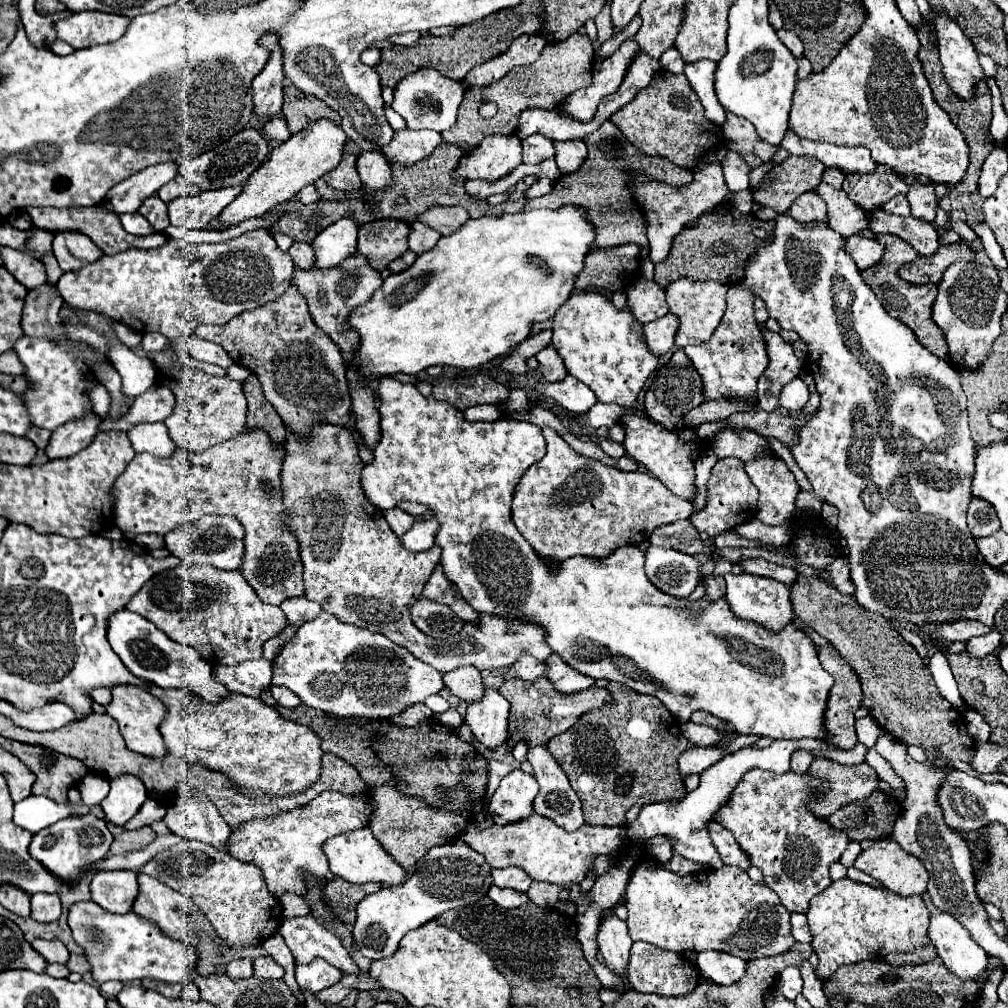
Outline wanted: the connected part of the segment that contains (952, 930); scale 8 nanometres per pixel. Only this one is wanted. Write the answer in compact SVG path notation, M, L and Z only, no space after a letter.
M925 893L923 899L931 911L929 939L937 947L937 953L943 959L945 967L963 981L977 981L987 971L989 955L969 937L967 929L963 929L963 925L957 923L953 915L937 911Z

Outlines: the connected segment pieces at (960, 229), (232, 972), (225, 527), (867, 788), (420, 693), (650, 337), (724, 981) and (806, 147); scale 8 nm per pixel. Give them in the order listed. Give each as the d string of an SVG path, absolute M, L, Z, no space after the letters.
M951 221L951 229L963 239L963 241L967 241L967 243L971 243L977 235L975 235L975 231L965 223L965 221Z
M235 959L225 965L227 977L231 979L249 979L253 975L253 961L251 959Z
M205 515L195 523L179 525L165 535L165 547L181 559L181 563L211 563L219 569L239 569L245 559L245 529L235 517L229 515Z
M815 757L809 767L809 773L823 777L831 783L831 791L827 795L809 801L811 809L819 817L827 817L835 813L835 809L841 809L843 805L853 801L863 801L869 795L879 791L879 785L877 785L879 777L875 769L869 767L867 763L841 765L825 757Z
M323 611L317 619L303 623L297 633L285 643L283 651L273 661L273 685L289 687L301 701L323 713L333 713L337 717L369 717L369 719L389 719L403 713L407 707L425 701L429 695L437 695L445 689L443 673L435 667L423 663L413 653L395 645L381 633L371 633L355 625L341 623L335 615Z
M667 313L663 315L663 319L647 323L643 333L651 353L663 355L665 351L669 351L673 347L673 337L677 333L677 327L679 327L679 321L677 321L677 315L673 313Z
M703 951L697 955L697 969L711 979L713 983L719 985L731 985L743 977L745 971L743 959L731 955L731 953L721 953L721 951Z
M791 129L781 141L781 147L789 151L789 155L813 155L825 167L841 169L845 175L871 173L877 167L865 147L839 147L829 143L807 141L797 137Z

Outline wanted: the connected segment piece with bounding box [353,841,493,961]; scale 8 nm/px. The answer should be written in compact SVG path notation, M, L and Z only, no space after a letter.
M461 841L433 847L425 857L417 861L417 869L413 875L407 877L407 883L381 887L377 893L367 895L363 901L359 901L353 941L359 951L371 961L393 957L399 949L399 941L407 931L421 927L423 923L435 919L449 909L479 901L479 897L487 895L491 883L493 877L489 863L477 851L461 845Z

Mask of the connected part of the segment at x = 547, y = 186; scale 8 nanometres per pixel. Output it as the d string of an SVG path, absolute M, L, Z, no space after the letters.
M537 179L537 181L525 191L525 199L533 199L533 197L547 195L547 193L551 193L551 189L553 189L551 179Z

